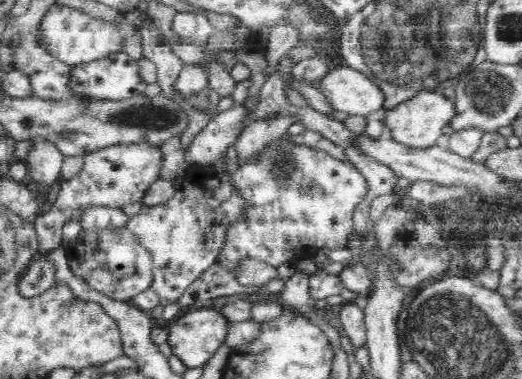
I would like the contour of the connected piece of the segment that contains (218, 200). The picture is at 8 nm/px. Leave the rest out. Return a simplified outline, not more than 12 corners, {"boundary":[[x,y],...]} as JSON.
{"boundary":[[221,161],[126,228],[151,252],[163,306],[218,261],[241,213]]}

